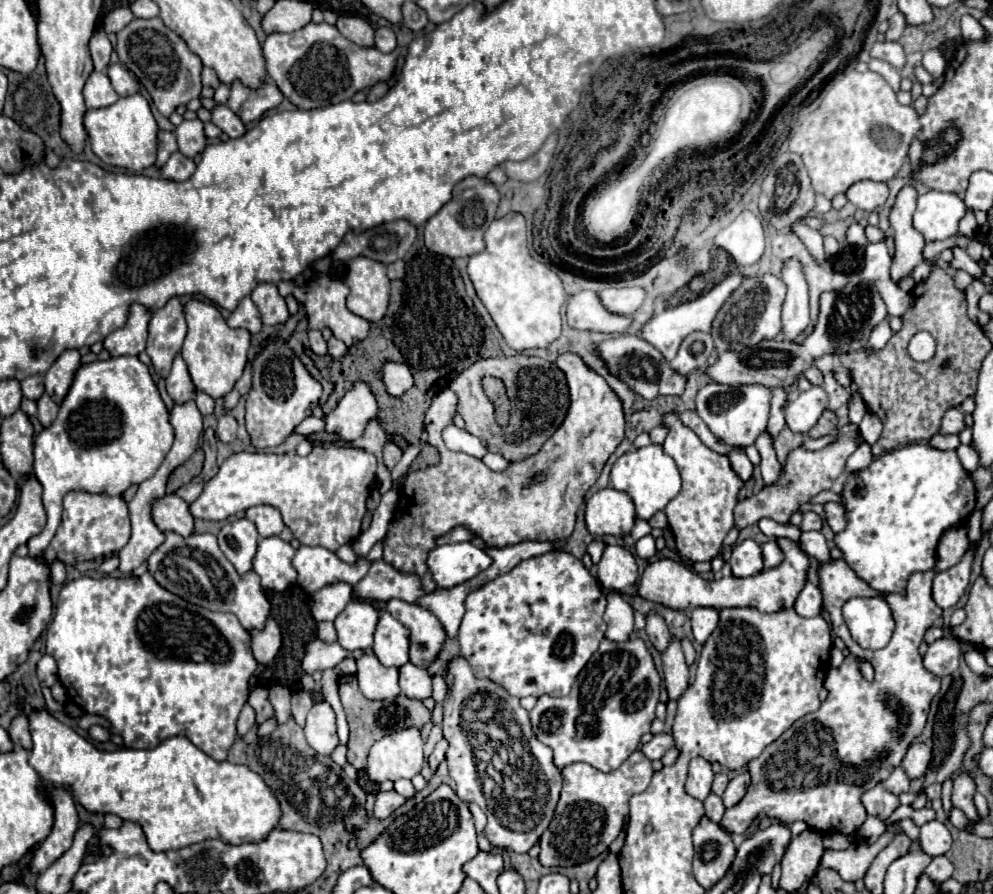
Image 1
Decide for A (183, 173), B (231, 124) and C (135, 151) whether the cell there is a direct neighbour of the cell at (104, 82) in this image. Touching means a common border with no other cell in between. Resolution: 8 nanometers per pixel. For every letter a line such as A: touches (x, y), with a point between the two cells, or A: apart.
A: apart
B: apart
C: touches (105, 106)

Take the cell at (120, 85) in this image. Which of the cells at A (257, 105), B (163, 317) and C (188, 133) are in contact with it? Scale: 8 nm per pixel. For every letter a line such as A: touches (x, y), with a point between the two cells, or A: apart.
A: apart
B: apart
C: apart

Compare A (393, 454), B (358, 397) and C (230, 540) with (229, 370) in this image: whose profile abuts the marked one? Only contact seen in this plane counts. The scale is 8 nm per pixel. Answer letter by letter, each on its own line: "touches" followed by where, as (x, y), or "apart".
A: apart
B: apart
C: apart

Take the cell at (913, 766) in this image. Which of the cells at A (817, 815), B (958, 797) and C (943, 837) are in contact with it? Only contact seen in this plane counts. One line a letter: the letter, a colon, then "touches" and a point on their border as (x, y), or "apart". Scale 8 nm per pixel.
A: touches (905, 752)
B: apart
C: apart

